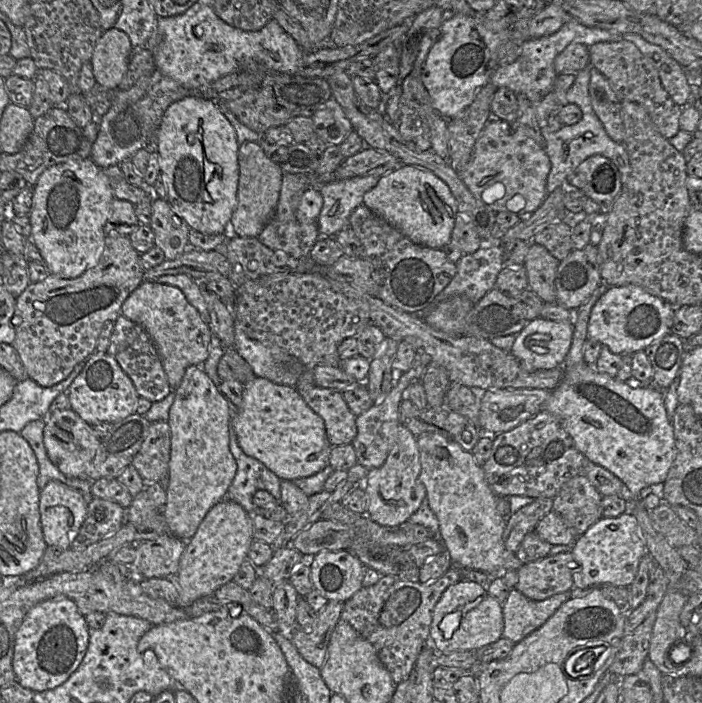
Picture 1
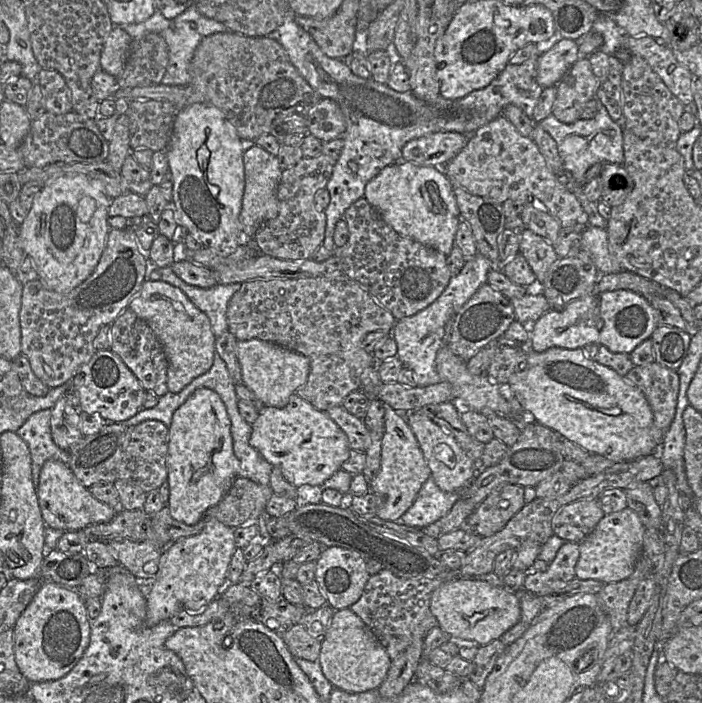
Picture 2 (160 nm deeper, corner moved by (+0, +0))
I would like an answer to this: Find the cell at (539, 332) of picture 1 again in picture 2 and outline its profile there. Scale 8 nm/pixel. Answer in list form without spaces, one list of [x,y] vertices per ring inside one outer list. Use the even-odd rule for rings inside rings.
[[[629,290],[592,292],[570,302],[561,311],[549,310],[535,321],[530,346],[541,353],[552,347],[578,349],[586,345],[606,346],[613,353],[628,353],[650,339],[658,327],[657,311],[648,298]]]

